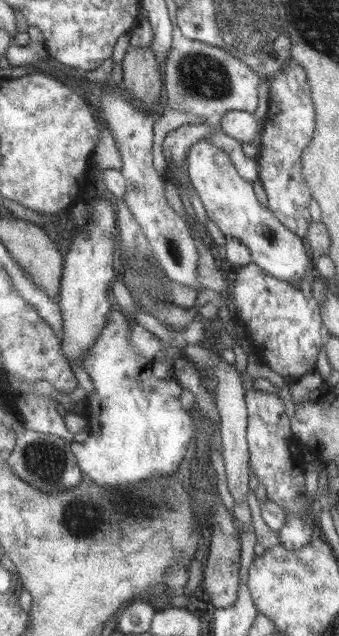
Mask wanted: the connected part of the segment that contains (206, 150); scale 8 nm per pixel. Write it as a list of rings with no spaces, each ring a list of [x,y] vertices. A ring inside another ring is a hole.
[[[199,139],[191,144],[185,161],[187,173],[194,189],[212,220],[227,238],[238,239],[250,252],[251,259],[270,276],[287,283],[298,283],[310,271],[310,257],[297,233],[290,231],[281,221],[262,208],[249,180],[237,171],[229,152],[217,148],[210,140]]]

